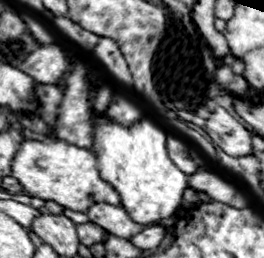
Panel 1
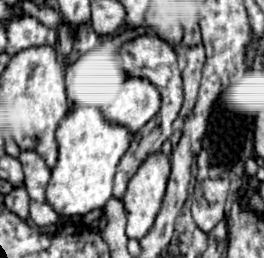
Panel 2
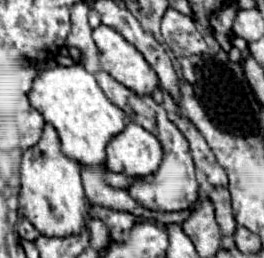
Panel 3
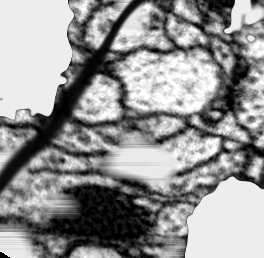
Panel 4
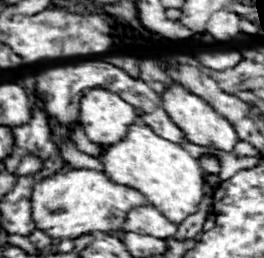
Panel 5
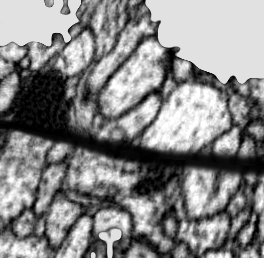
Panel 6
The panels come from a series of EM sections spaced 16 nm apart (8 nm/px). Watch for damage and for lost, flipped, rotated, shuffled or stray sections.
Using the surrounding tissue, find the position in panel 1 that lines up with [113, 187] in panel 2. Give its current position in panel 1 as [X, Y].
[181, 168]

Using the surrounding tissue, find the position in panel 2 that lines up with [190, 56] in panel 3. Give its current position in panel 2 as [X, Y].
[209, 177]

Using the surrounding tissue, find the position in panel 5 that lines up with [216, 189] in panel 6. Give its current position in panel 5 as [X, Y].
[53, 213]

